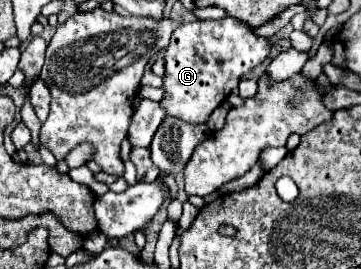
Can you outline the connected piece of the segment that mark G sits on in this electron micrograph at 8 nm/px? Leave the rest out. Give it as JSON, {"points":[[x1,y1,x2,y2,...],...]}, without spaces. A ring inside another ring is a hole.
{"points":[[231,16,221,20,195,20,179,26,165,50,165,98,161,106,169,116,183,118,191,124,205,124,211,112,237,88,239,78,259,66,269,50,271,44,267,38,257,38,245,22]]}

